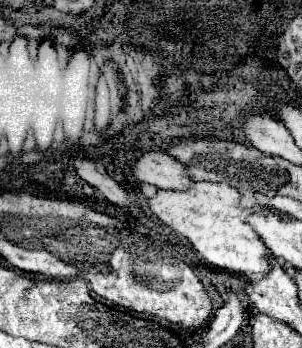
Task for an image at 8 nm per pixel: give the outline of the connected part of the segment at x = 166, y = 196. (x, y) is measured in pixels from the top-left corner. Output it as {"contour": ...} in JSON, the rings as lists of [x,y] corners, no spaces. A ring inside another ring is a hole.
{"contour":[[[205,181],[193,183],[189,191],[159,191],[149,201],[149,207],[165,225],[187,237],[189,243],[201,253],[204,262],[255,279],[267,275],[273,269],[271,265],[273,253],[247,223],[247,217],[251,213],[265,213],[265,215],[269,215],[271,211],[281,213],[279,209],[259,203],[255,203],[253,207],[241,207],[241,193],[235,187],[229,187],[225,183],[205,183]]]}

